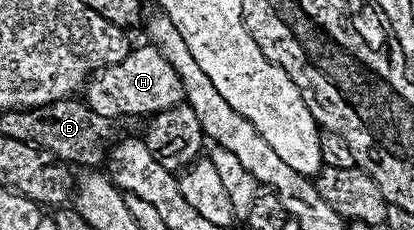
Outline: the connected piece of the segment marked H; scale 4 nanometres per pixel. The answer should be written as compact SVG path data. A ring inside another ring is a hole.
M151 44L129 49L128 54L117 66L104 66L95 71L86 83L88 107L98 116L113 120L128 118L131 114L151 116L160 110L181 105L184 98L182 80L178 72L166 60L166 56Z

